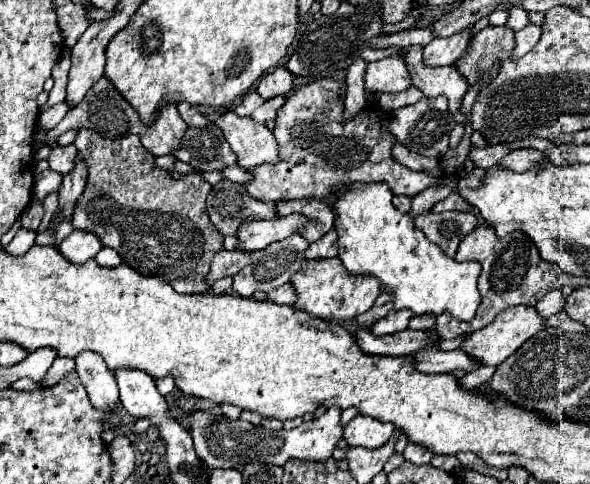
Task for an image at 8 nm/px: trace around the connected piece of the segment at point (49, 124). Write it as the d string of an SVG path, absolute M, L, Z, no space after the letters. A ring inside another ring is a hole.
M57 103L57 105L49 107L49 109L45 109L39 115L39 129L53 129L65 117L67 111L69 111L69 107L65 103Z

